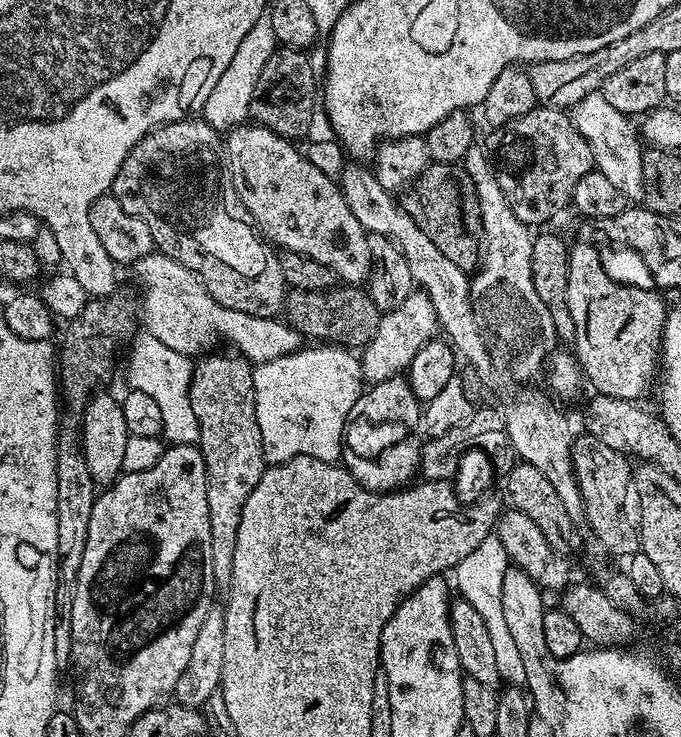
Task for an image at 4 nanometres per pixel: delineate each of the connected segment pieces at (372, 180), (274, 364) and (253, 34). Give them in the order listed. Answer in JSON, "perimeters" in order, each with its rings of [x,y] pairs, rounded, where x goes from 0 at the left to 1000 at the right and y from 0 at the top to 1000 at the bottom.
{"perimeters":[[[[529,220],[512,221],[512,228],[501,239],[496,239],[499,261],[508,269],[508,280],[526,301],[532,301],[536,315],[570,320],[595,347],[598,361],[602,361],[602,372],[609,384],[621,393],[623,399],[634,407],[640,422],[640,436],[671,479],[689,494],[689,498],[714,507],[722,498],[722,487],[714,469],[712,456],[696,430],[692,404],[692,381],[689,373],[667,361],[665,355],[653,349],[631,328],[626,319],[620,318],[608,297],[584,275],[583,267],[561,254],[555,247],[551,232],[545,227]]],[[[446,469],[389,494],[377,494],[370,507],[379,583],[385,589],[388,623],[395,631],[413,630],[433,619],[454,619],[467,621],[473,627],[492,630],[502,619],[505,574],[514,562],[514,551],[520,551],[520,545],[526,545],[532,531],[529,490],[510,472],[498,469],[452,471],[458,472]]],[[[385,24],[373,30],[367,46],[361,46],[361,52],[355,52],[355,58],[349,61],[349,68],[344,68],[344,79],[338,79],[338,90],[326,95],[326,106],[320,106],[314,122],[308,122],[308,133],[302,133],[297,160],[305,168],[319,176],[339,176],[351,174],[366,161],[372,132],[358,130],[358,125],[377,123],[379,100],[385,100],[385,90],[391,90],[396,73],[405,69],[407,64],[408,56],[399,39],[398,26]]]]}

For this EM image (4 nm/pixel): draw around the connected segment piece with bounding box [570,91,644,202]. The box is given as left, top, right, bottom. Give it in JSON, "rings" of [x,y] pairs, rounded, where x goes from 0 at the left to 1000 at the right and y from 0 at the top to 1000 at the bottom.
{"rings":[[[880,123],[849,138],[844,147],[838,148],[837,156],[843,171],[871,204],[874,232],[890,236],[890,242],[896,242],[896,248],[907,258],[913,258],[913,263],[924,274],[944,273],[946,201],[935,175],[934,179],[928,175],[930,164],[902,149],[902,144],[896,144],[896,138],[890,138],[890,133]]]}

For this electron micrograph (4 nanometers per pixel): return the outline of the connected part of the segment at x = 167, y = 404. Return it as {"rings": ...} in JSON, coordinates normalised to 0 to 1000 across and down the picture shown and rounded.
{"rings":[[[210,452],[209,455],[204,455],[198,464],[192,468],[194,478],[191,480],[191,488],[188,491],[188,516],[189,516],[189,525],[192,528],[203,528],[207,529],[211,535],[220,535],[223,541],[232,545],[232,548],[236,552],[238,558],[238,573],[239,573],[239,583],[238,589],[241,594],[247,594],[247,600],[253,602],[288,602],[292,598],[294,594],[294,585],[291,583],[291,570],[288,567],[288,563],[285,562],[285,554],[282,548],[282,541],[278,539],[278,524],[282,522],[282,502],[283,502],[283,493],[280,491],[280,487],[278,484],[273,484],[267,480],[261,480],[258,475],[251,475],[250,469],[239,468],[238,464],[232,461],[232,459],[226,459],[225,455],[214,452]]]}

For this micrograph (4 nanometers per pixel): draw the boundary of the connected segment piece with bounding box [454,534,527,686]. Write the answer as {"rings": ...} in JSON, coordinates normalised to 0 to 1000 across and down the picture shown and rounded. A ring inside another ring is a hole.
{"rings":[[[715,727],[678,763],[670,767],[667,780],[670,792],[675,796],[674,807],[696,822],[712,840],[714,853],[720,858],[721,875],[725,877],[727,897],[731,898],[731,912],[736,924],[752,931],[774,929],[772,904],[767,904],[767,887],[761,887],[761,875],[755,866],[749,866],[749,855],[743,849],[743,843],[737,834],[737,784],[743,784],[749,769],[749,761],[740,738],[727,727]],[[746,923],[746,924],[744,924]]]}

